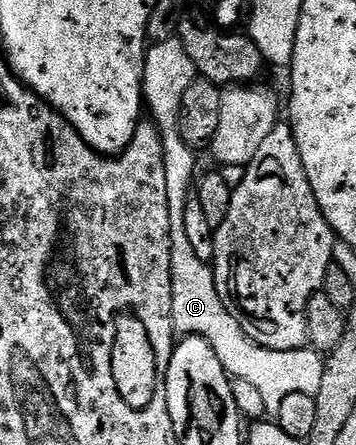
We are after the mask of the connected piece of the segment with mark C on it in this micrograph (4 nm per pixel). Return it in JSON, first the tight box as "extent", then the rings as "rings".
{"extent":[143,39,324,415],"rings":[[[172,39],[170,41],[156,41],[146,50],[143,58],[143,99],[146,112],[150,120],[155,122],[161,131],[161,139],[165,147],[165,187],[169,187],[169,215],[171,216],[171,278],[173,279],[173,323],[175,332],[179,335],[200,337],[213,347],[217,359],[221,359],[221,367],[234,379],[245,379],[257,390],[265,402],[268,414],[278,415],[281,411],[281,403],[289,395],[305,395],[315,397],[317,391],[321,391],[321,375],[323,374],[324,358],[315,349],[304,347],[293,351],[273,351],[269,347],[261,347],[245,331],[241,331],[241,325],[225,307],[221,295],[217,291],[215,282],[215,270],[208,262],[197,259],[193,252],[193,246],[185,236],[185,207],[187,201],[193,197],[193,182],[196,180],[195,157],[196,150],[191,149],[181,139],[181,99],[185,99],[185,91],[197,79],[193,59],[189,59],[189,51],[185,51],[182,41]]]}

